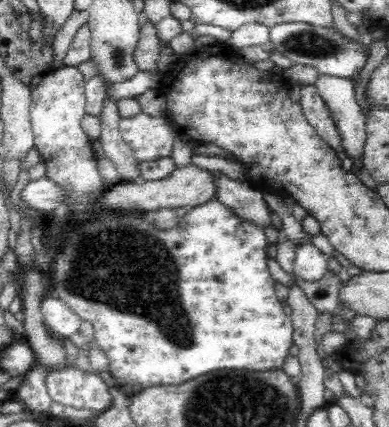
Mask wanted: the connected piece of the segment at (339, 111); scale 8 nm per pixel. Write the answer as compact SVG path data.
M320 75L320 79L314 84L318 88L320 98L326 102L332 120L338 130L341 140L341 149L346 153L346 158L352 160L352 174L357 174L363 167L364 151L366 145L365 115L363 109L356 101L355 85L349 79Z

